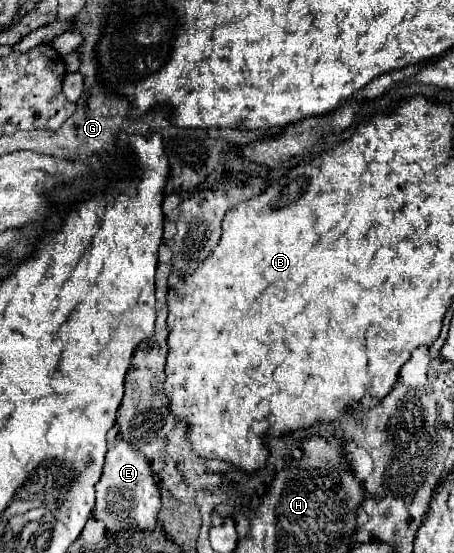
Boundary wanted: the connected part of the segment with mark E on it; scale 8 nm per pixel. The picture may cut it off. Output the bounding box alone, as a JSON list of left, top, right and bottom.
[95,438,161,530]

